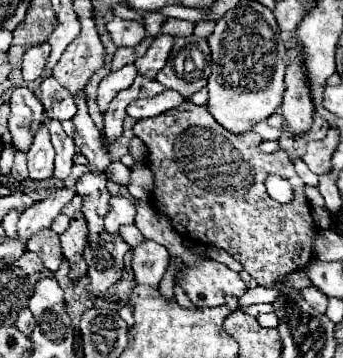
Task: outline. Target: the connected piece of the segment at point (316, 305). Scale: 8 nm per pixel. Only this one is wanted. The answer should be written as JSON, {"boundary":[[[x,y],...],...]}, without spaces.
{"boundary":[[[307,287],[307,289],[301,291],[301,295],[303,295],[303,299],[305,299],[313,309],[317,309],[319,313],[325,313],[325,309],[327,309],[327,297],[325,297],[321,291],[317,291],[315,287]]]}

